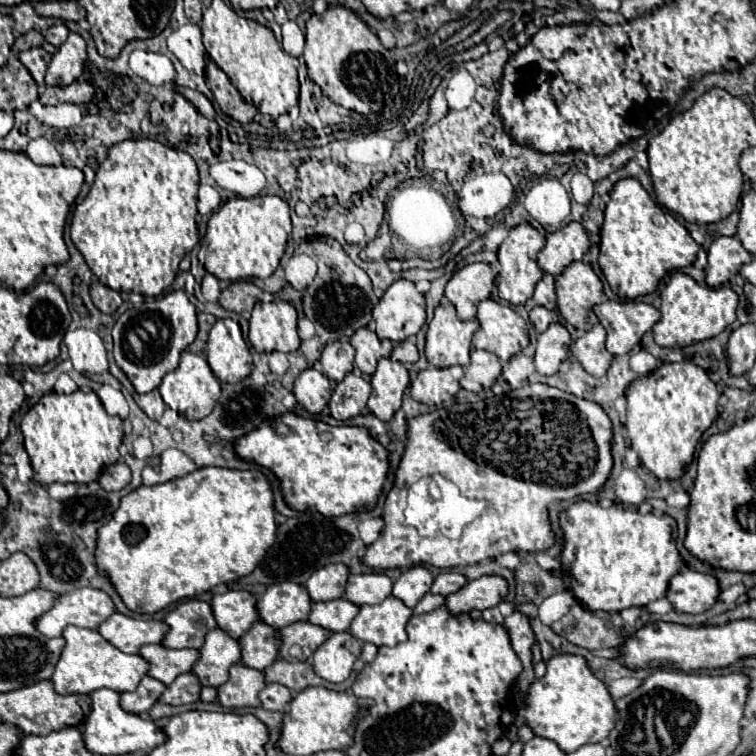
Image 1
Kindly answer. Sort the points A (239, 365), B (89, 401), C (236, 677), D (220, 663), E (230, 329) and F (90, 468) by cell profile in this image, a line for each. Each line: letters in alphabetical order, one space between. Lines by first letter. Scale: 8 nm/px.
A E
B F
C
D

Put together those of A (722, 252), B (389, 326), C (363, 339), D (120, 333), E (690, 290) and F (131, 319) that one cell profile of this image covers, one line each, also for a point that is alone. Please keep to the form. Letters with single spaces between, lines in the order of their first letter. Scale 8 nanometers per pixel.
A
B
C
D F
E

